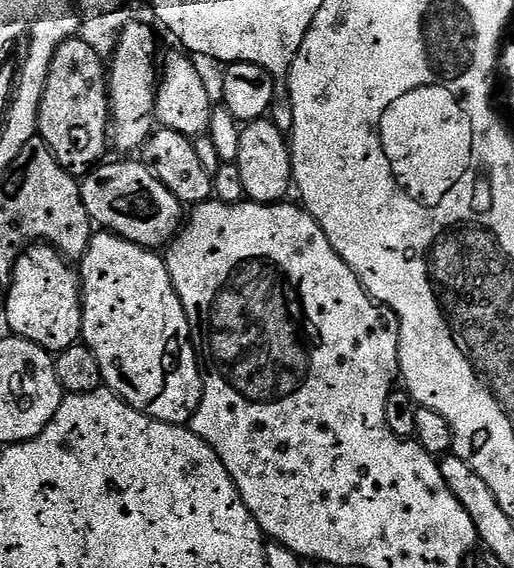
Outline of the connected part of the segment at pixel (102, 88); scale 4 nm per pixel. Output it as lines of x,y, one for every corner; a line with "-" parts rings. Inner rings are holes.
79,35
63,41
54,51
36,128
39,137
52,148
60,166
73,174
83,174
101,164
108,145
110,149
108,75
106,61

